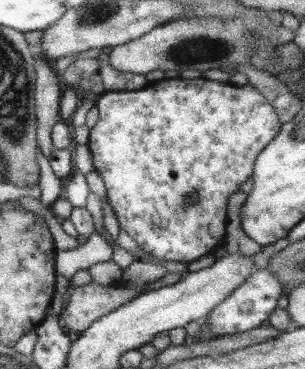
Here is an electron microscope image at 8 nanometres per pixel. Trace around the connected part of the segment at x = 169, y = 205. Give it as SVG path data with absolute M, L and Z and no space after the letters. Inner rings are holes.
M167 75L164 79L157 80L140 90L135 91L104 91L95 101L99 111L99 119L89 130L86 143L91 153L92 166L105 185L106 199L114 211L119 227L126 231L133 242L137 243L145 253L158 258L161 261L177 261L188 264L199 257L212 254L215 247L225 244L226 225L226 201L227 198L239 191L239 185L253 173L253 162L263 147L277 136L280 126L277 114L273 106L265 99L265 96L252 85L237 86L232 83L223 83L209 80L202 76L192 79L183 79L176 75Z

